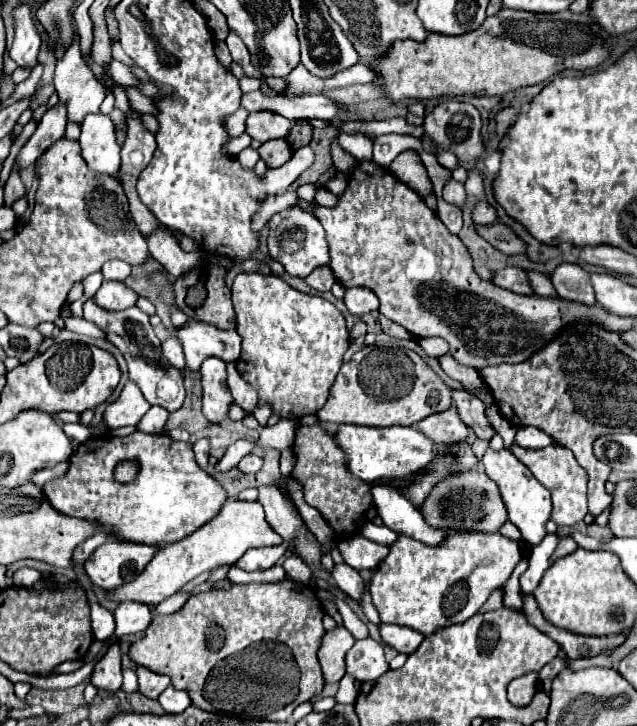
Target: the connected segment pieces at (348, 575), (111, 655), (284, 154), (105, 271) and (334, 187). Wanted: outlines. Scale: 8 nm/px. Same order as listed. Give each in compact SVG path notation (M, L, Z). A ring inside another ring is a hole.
M339 564L333 570L333 578L335 578L339 590L343 590L351 600L361 602L363 592L365 592L365 582L363 582L363 578L359 576L357 570L349 568L347 564Z
M113 644L109 652L101 658L101 662L95 664L91 684L97 690L107 690L107 692L117 692L121 688L121 654L119 646Z
M269 140L269 142L261 144L257 152L259 152L259 156L263 158L263 162L265 162L269 168L283 166L283 164L293 156L287 140Z
M109 260L109 262L103 264L101 274L103 274L103 280L123 282L131 274L131 266L125 264L125 262L121 262L121 260Z
M335 172L335 176L333 176L329 182L325 182L325 188L327 188L329 192L333 192L335 196L343 194L343 190L345 190L345 186L347 186L345 176L347 176L345 172Z

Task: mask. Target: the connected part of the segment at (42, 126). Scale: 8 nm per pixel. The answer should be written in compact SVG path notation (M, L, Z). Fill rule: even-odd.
M57 104L55 108L49 108L43 114L43 118L41 118L37 130L33 132L33 136L21 148L21 152L19 152L19 166L25 168L25 166L33 164L45 152L45 148L49 148L59 138L63 138L65 124L67 124L67 118L65 118L63 104Z

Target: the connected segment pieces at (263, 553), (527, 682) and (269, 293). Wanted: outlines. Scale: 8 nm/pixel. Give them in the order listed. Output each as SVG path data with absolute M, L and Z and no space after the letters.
M283 544L281 546L273 546L273 548L251 548L249 552L245 552L245 556L241 556L237 566L247 570L247 572L267 570L267 568L275 566L285 552L287 552L287 548Z
M529 672L525 676L519 676L511 680L507 686L507 700L519 708L527 706L537 692L537 672Z
M239 274L233 282L233 308L237 314L237 332L243 338L243 352L237 360L237 370L251 382L261 396L259 406L269 402L279 418L303 418L317 414L329 396L329 388L343 364L343 354L349 348L347 326L341 312L327 300L311 294L301 294L287 286L281 278L269 274Z

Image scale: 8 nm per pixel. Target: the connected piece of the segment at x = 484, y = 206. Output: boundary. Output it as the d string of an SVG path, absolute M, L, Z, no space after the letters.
M479 200L473 208L473 222L475 224L491 224L497 222L497 214L495 208L491 208L485 200Z

